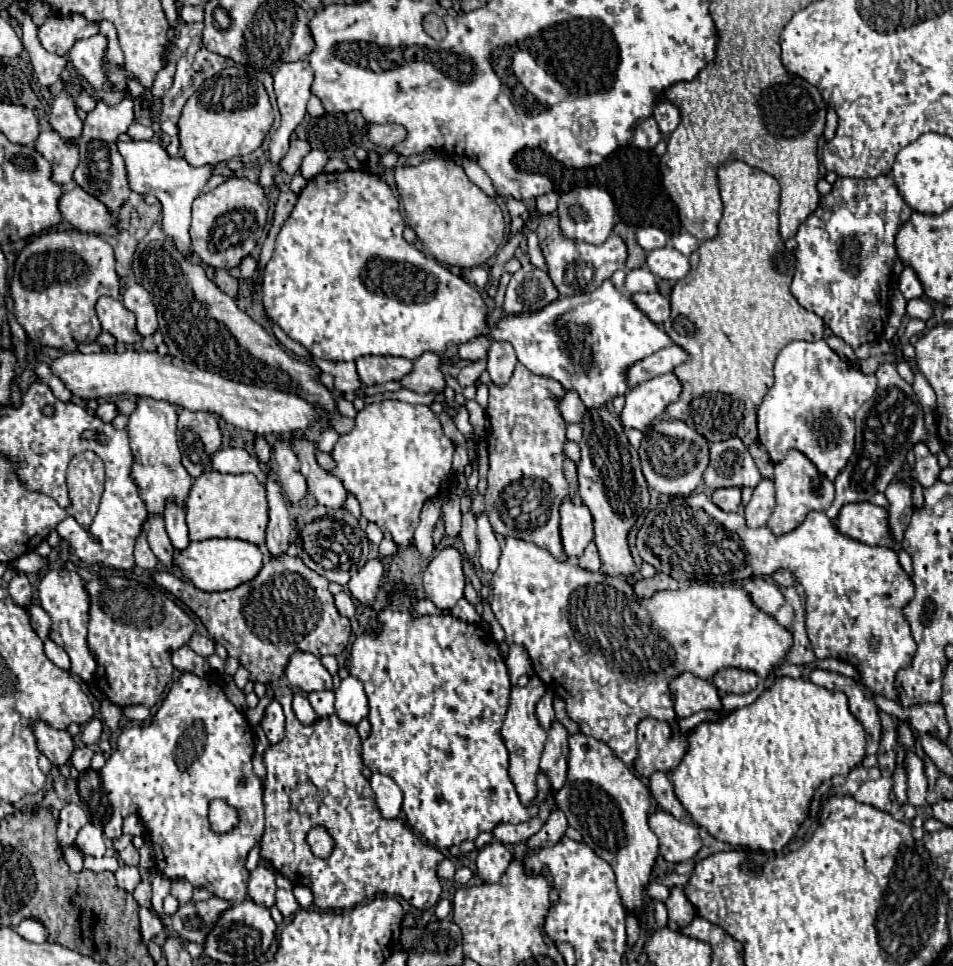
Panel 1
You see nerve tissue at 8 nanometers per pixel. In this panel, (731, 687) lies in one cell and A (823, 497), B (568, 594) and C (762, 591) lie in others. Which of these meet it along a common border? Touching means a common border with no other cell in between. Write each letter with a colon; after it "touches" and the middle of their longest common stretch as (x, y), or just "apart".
A: apart
B: touches (740, 668)
C: apart

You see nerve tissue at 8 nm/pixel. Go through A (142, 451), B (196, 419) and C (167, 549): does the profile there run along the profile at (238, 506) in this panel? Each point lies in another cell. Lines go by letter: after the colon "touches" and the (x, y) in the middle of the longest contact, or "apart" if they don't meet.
A: touches (189, 491)
B: touches (201, 473)
C: apart

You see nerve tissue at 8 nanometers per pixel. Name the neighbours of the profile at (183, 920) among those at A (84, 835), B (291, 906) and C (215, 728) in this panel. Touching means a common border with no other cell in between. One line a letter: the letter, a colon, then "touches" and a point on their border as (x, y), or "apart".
A: apart
B: apart
C: touches (221, 898)

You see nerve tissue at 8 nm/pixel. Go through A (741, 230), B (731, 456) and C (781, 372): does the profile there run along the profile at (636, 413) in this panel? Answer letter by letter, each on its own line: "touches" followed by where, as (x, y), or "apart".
A: touches (679, 392)
B: apart
C: apart

